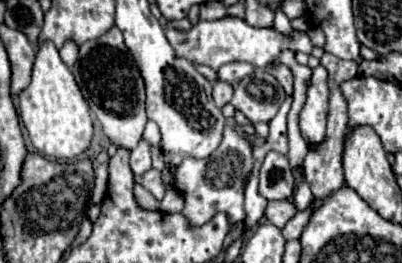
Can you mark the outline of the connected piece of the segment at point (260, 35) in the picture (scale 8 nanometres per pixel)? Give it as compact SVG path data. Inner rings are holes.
M226 16L220 20L212 20L212 22L200 20L200 22L196 22L196 26L192 30L186 30L186 32L166 30L166 36L176 50L176 56L182 56L182 58L190 60L192 64L196 64L196 62L206 64L212 70L218 70L220 66L224 66L228 62L250 62L254 66L264 68L266 64L278 60L282 50L292 50L292 52L300 50L306 54L310 54L310 50L312 50L312 42L306 32L294 30L290 34L282 34L274 26L256 28L236 16ZM240 54L246 54L246 56L240 56Z

